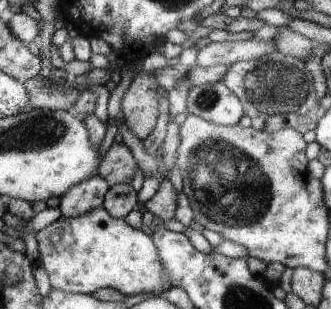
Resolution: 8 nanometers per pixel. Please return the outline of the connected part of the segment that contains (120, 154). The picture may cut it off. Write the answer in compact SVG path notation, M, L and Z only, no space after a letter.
M118 142L110 146L105 153L104 161L98 168L100 173L98 176L104 179L110 187L115 184L131 184L137 166L131 150Z

